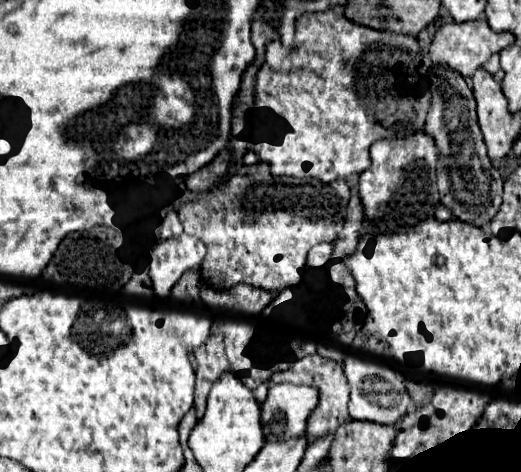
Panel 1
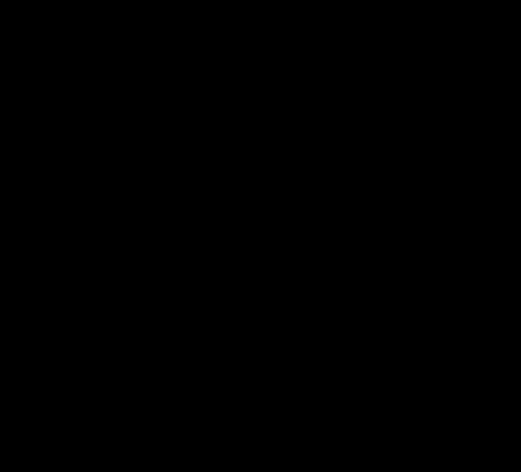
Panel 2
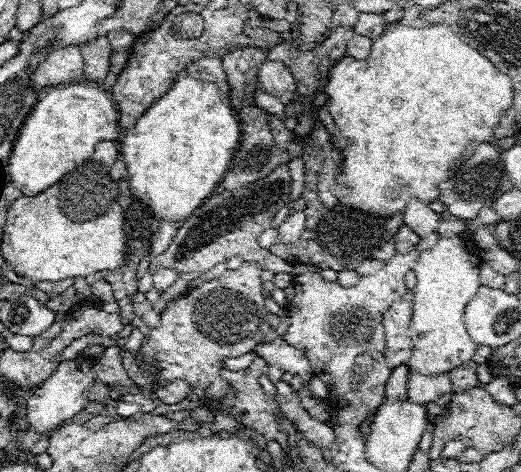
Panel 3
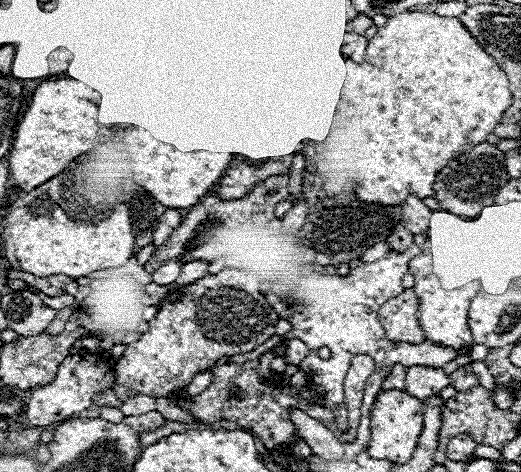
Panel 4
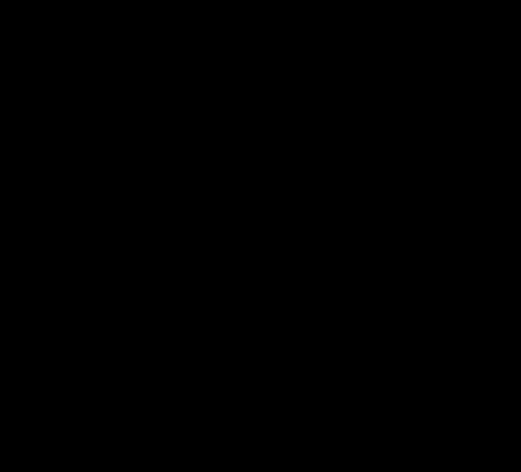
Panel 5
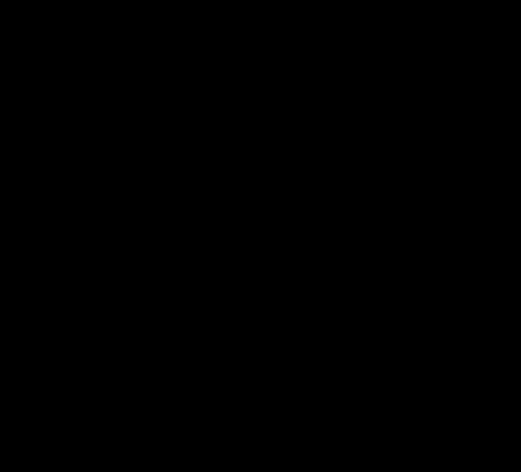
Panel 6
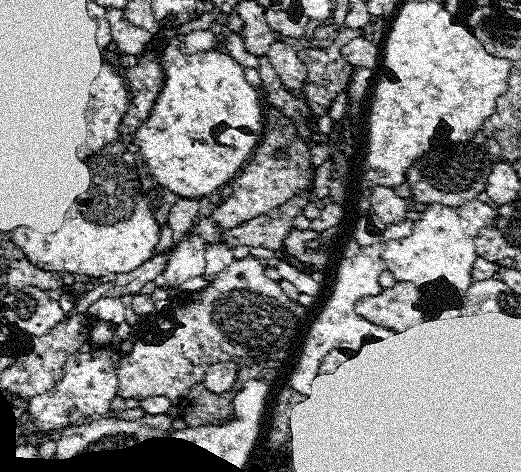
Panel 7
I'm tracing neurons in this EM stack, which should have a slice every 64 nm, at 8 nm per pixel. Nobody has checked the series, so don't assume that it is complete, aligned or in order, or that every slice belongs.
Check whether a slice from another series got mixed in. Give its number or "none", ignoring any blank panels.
1

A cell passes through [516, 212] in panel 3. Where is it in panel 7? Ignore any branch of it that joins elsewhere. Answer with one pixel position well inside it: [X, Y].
[505, 185]

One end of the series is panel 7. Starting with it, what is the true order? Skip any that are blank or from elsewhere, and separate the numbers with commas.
7, 4, 3

